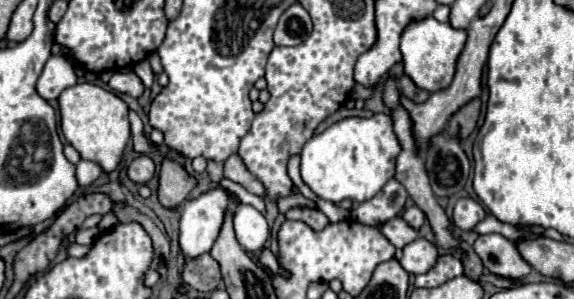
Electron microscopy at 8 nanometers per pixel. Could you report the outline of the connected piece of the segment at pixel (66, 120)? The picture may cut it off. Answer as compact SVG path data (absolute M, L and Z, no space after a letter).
M82 82L66 88L58 96L60 104L60 128L64 138L80 152L84 160L98 162L102 170L112 172L126 148L130 138L130 122L128 122L128 104L110 90L104 90L98 84Z

